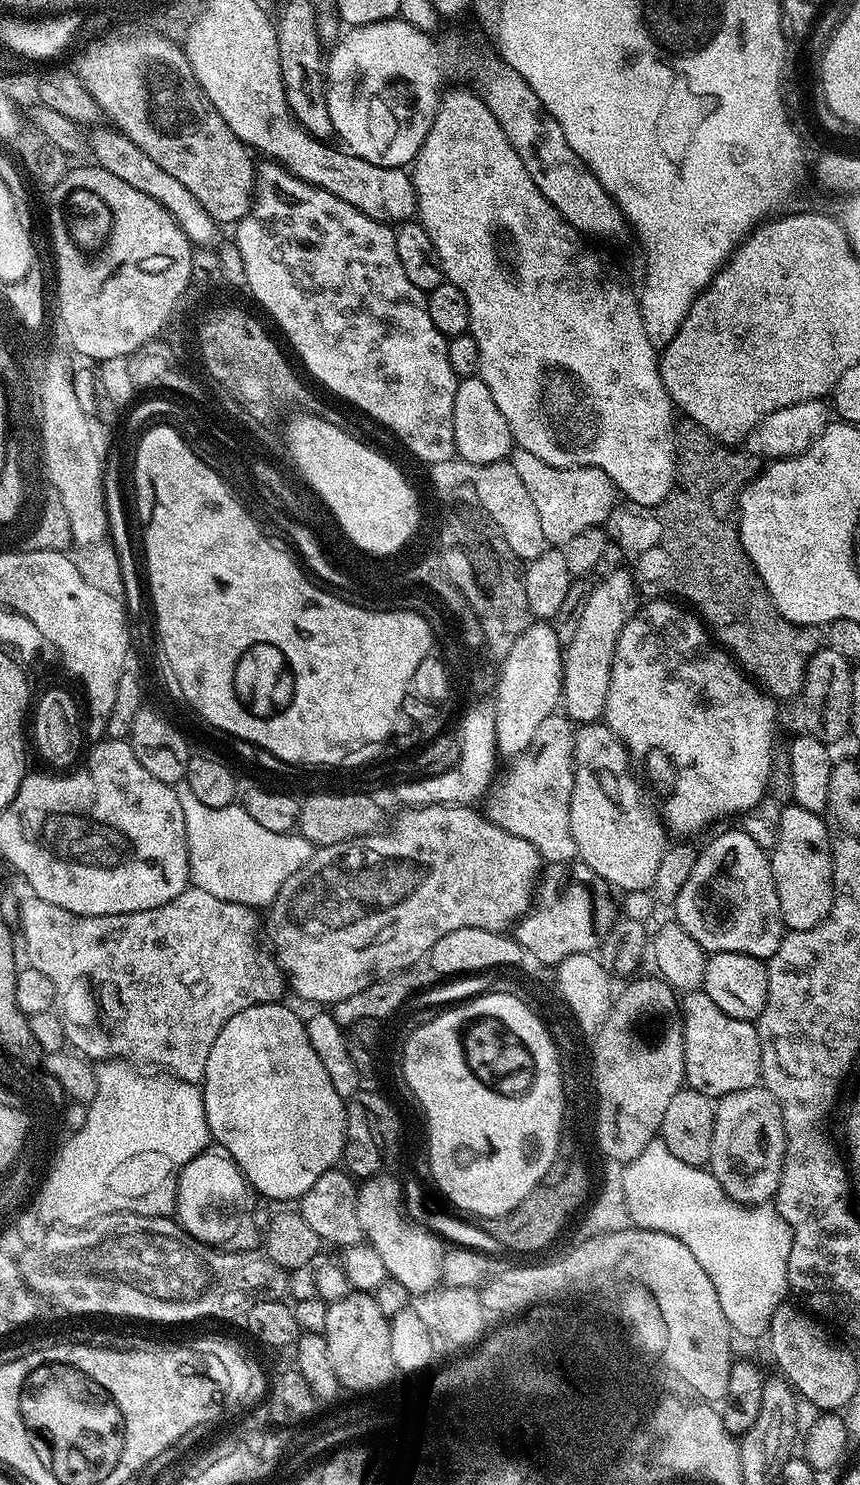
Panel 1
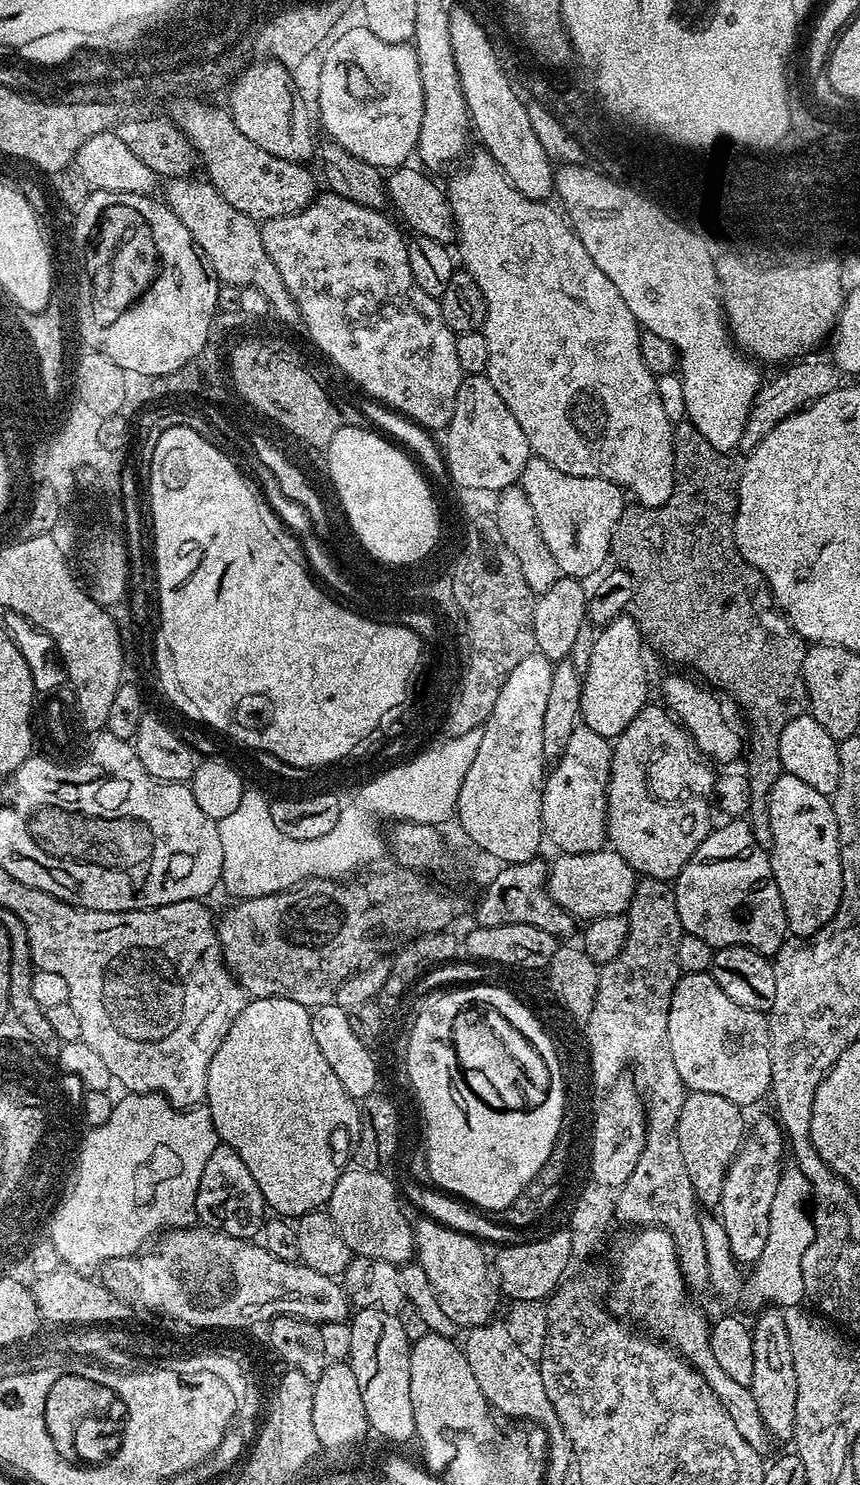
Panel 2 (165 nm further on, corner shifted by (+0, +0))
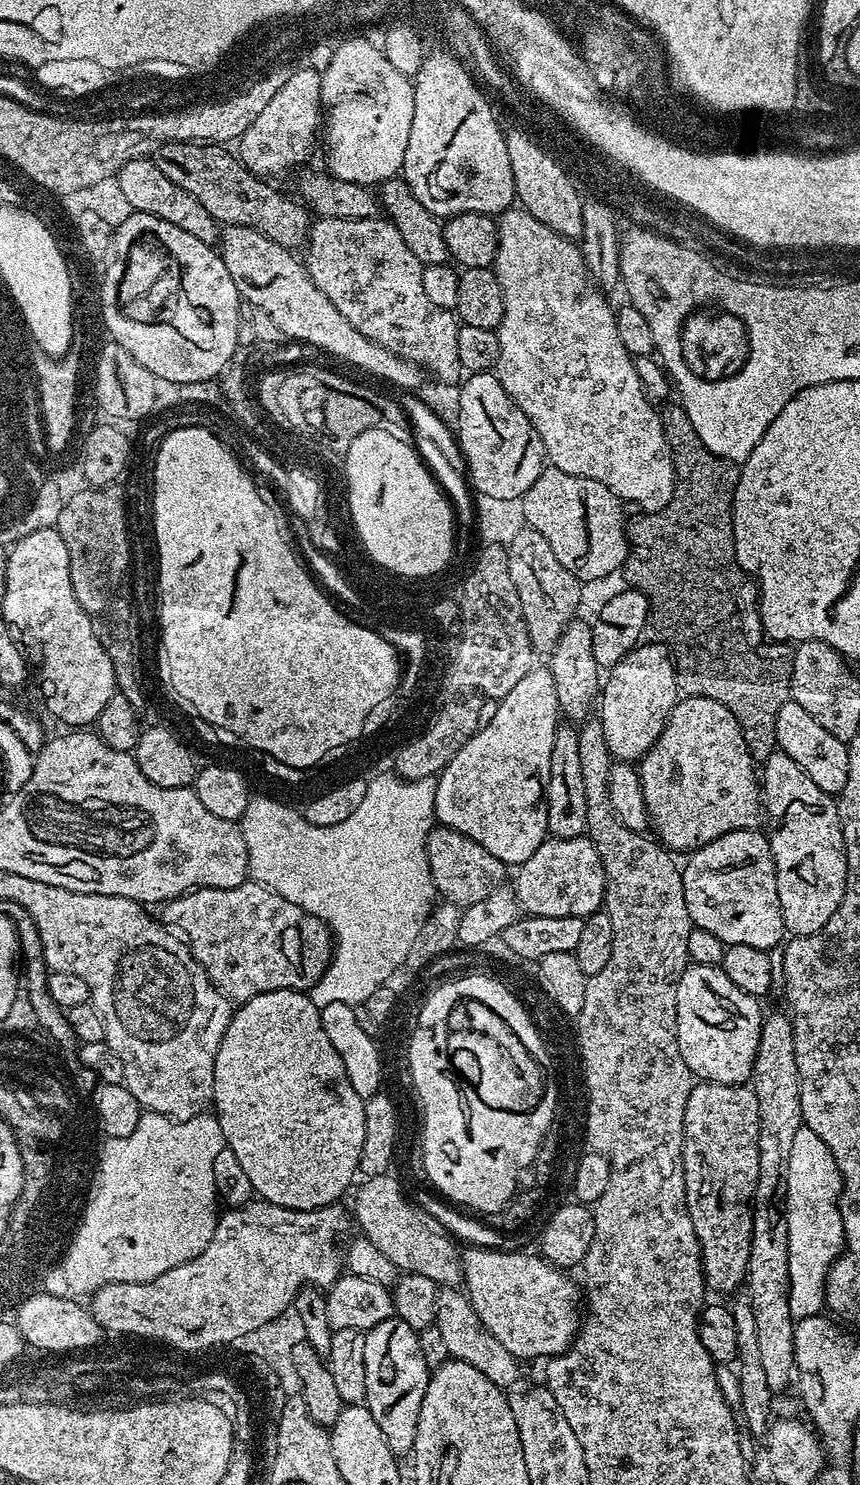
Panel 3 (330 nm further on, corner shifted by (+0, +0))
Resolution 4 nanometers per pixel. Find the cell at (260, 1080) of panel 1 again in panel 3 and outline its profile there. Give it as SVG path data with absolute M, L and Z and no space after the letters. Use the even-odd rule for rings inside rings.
M270 990L266 994L258 994L250 998L233 1011L230 1026L222 1038L222 1046L218 1046L218 1054L214 1058L212 1104L216 1121L222 1126L225 1145L232 1151L234 1158L238 1158L246 1178L250 1178L253 1193L259 1199L269 1200L271 1204L278 1206L286 1206L290 1210L318 1210L337 1203L341 1199L339 1196L348 1187L349 1189L353 1187L352 1179L357 1179L362 1158L362 1142L366 1142L364 1100L354 1091L354 1086L350 1086L350 1078L346 1078L346 1066L342 1066L342 1058L338 1058L338 1050L334 1050L330 1038L326 1038L326 1030L322 1030L320 1021L320 1009L314 1006L307 991Z

